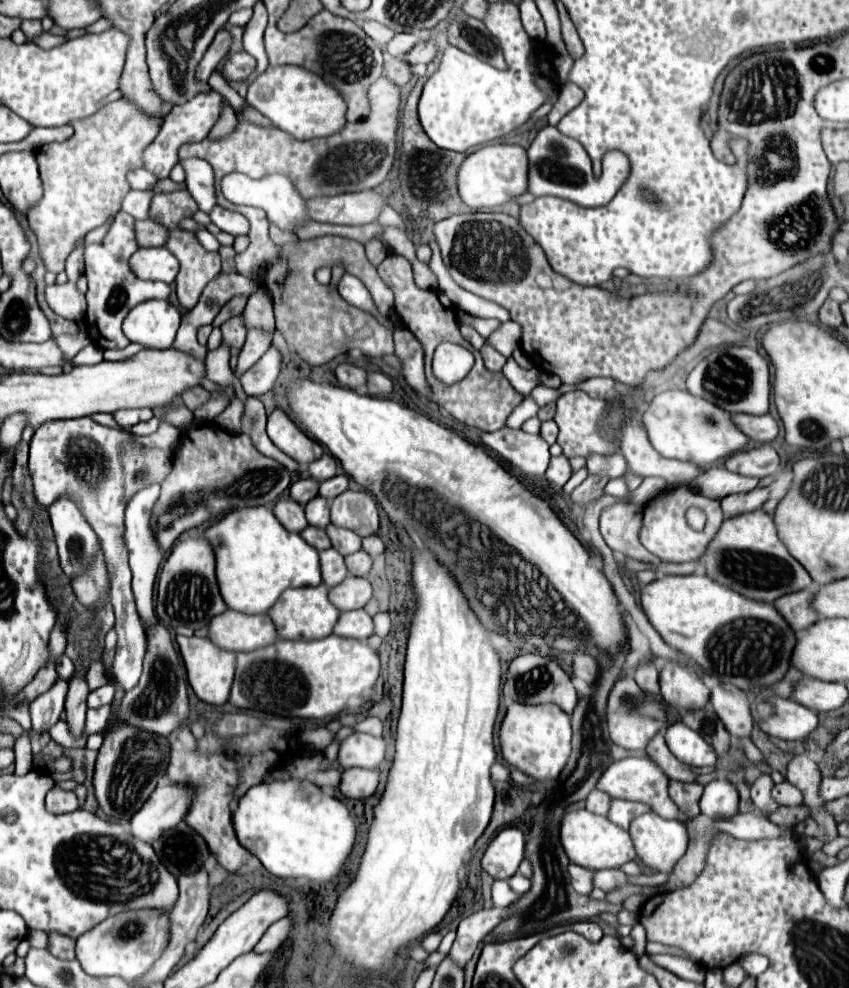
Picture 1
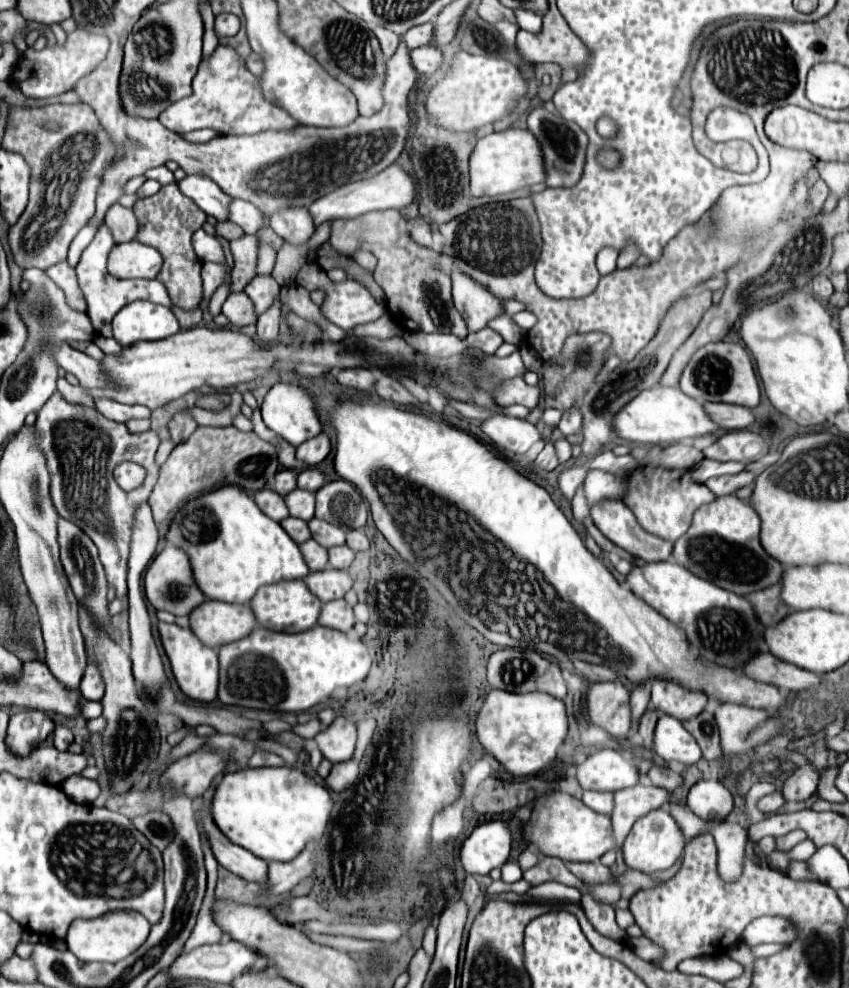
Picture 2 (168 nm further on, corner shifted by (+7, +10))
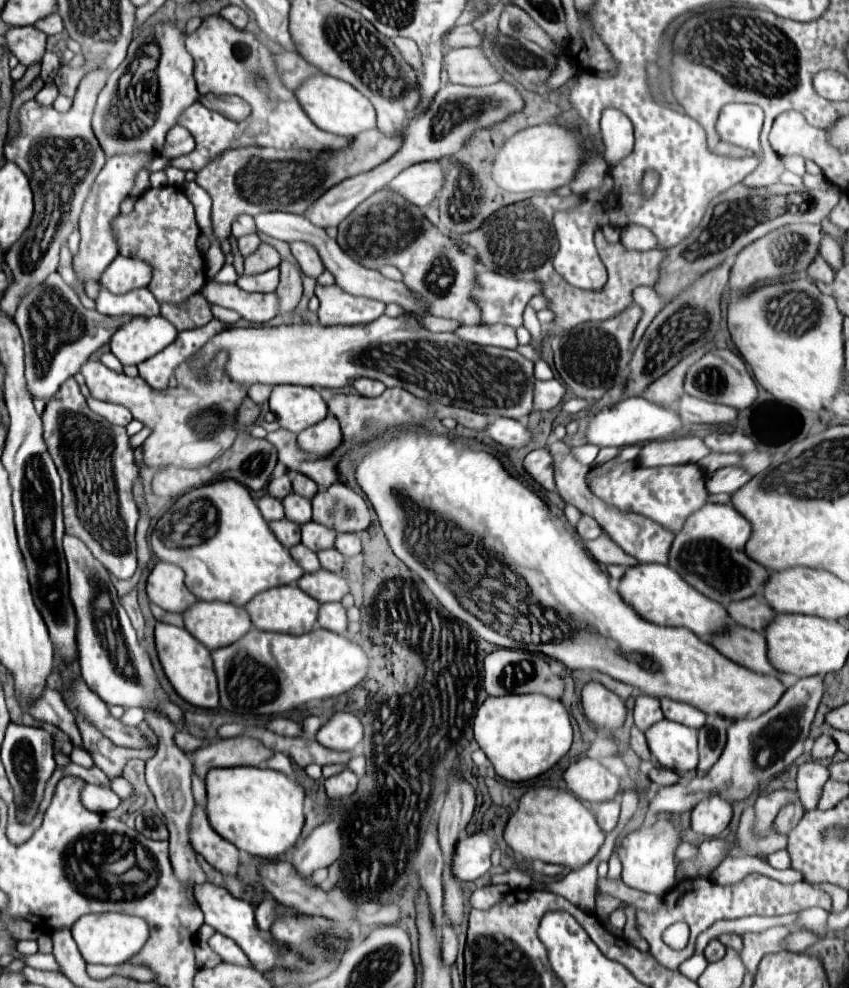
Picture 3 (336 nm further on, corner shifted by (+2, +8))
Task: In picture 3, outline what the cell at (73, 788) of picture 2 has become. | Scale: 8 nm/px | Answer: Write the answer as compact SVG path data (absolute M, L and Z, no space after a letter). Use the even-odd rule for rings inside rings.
M85 784L85 788L81 790L81 802L87 810L93 810L93 812L109 812L109 810L115 810L119 806L119 796L111 790L111 788L105 788L105 786L95 786L95 784Z

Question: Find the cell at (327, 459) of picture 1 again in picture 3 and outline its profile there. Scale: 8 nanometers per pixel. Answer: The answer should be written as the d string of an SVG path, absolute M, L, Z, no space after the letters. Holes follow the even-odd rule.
M329 414L329 416L331 418L327 418L325 422L315 424L313 428L307 428L305 432L301 432L297 436L297 444L301 450L325 456L341 444L339 422L337 422L337 418L333 418L333 414Z

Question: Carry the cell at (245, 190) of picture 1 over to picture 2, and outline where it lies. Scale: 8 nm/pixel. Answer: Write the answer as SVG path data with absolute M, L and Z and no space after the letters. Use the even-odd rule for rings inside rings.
M284 208L272 214L270 226L284 242L292 246L304 246L314 234L312 216L304 208Z

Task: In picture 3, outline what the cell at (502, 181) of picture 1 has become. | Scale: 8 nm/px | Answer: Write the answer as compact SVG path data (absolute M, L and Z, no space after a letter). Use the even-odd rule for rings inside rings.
M539 124L539 126L531 126L525 128L517 134L513 134L495 154L493 160L493 168L491 168L491 178L493 182L509 192L553 192L559 186L569 184L569 180L573 180L573 172L577 172L577 164L581 164L581 136L577 136L577 132L561 126L561 124Z

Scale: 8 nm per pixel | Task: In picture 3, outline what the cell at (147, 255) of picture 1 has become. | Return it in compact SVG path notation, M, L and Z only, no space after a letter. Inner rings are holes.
M117 256L103 272L101 284L105 284L111 292L123 294L133 288L143 288L151 282L153 266L145 260L129 258L129 256Z

